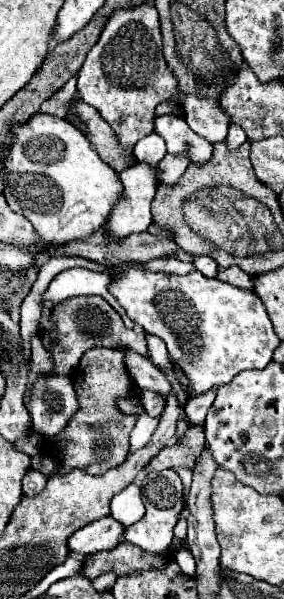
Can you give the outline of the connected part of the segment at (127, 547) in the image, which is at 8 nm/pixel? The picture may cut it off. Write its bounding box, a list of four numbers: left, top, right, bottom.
[83,542,179,580]

